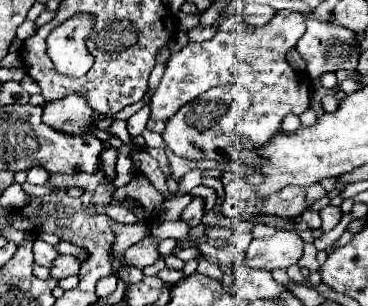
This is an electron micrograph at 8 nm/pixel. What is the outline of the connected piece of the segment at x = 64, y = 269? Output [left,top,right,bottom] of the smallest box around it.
[51,256,81,280]

